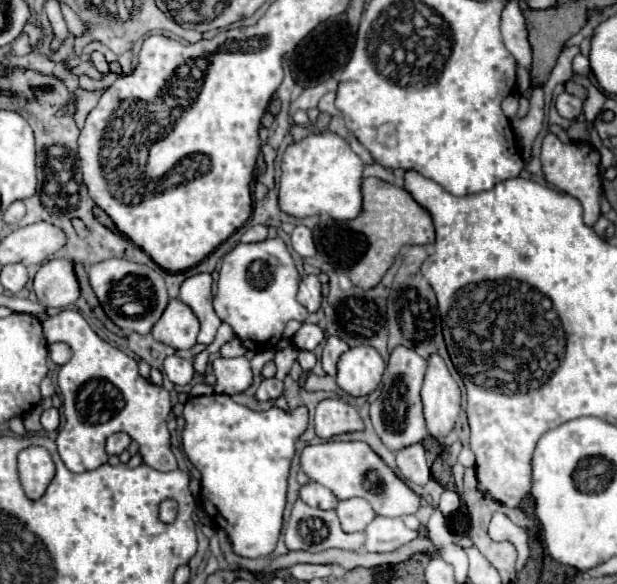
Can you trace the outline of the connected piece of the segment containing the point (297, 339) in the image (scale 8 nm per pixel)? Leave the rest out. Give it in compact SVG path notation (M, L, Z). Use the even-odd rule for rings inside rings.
M304 323L296 333L294 337L290 339L292 345L296 349L306 349L306 351L314 351L322 341L324 341L324 331L318 327L318 325L312 325L312 323Z

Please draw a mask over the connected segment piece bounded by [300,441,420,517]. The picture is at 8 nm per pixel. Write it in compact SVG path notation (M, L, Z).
M328 441L320 445L308 445L300 457L302 471L316 483L328 487L338 499L362 497L372 503L376 515L382 517L402 517L412 515L420 507L420 495L408 489L392 469L366 445L360 441Z

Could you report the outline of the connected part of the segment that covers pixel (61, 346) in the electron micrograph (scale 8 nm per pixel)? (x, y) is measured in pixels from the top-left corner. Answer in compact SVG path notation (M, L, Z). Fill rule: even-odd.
M54 343L48 349L50 349L50 357L56 365L64 365L72 357L72 349L66 343Z

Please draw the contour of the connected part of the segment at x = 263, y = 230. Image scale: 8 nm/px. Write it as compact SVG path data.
M252 225L250 229L246 229L246 233L240 237L242 243L256 243L256 241L264 241L268 237L268 227L264 225Z

